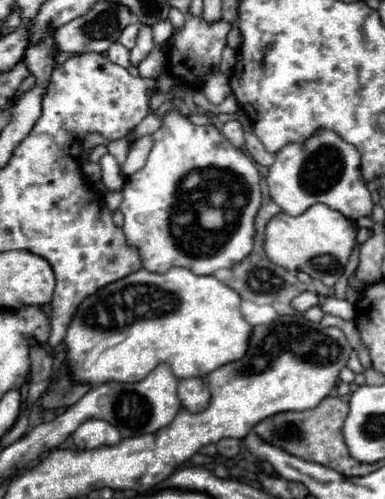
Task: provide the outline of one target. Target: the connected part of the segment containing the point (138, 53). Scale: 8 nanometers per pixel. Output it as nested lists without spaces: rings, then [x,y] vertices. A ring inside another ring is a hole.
[[[140,25],[136,47],[130,51],[130,63],[136,67],[150,53],[152,47],[154,47],[154,43],[152,43],[152,27],[150,25]]]

